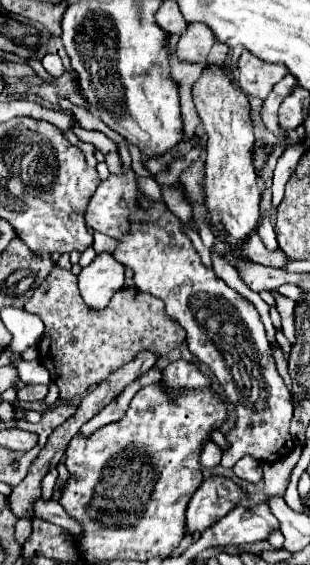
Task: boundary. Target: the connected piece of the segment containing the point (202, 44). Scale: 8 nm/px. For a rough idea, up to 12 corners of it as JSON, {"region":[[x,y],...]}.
{"region":[[190,23],[176,43],[182,63],[206,63],[214,33]]}

